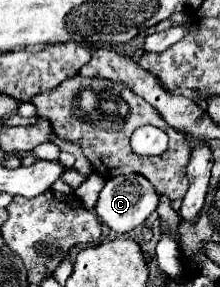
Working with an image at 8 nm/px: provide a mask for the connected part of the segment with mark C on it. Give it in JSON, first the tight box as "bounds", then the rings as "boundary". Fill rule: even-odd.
{"bounds":[96,175,158,233],"boundary":[[[120,175],[106,181],[104,189],[100,191],[96,213],[111,230],[128,233],[142,225],[156,207],[158,207],[158,193],[148,183],[148,179],[144,179],[142,175]]]}

